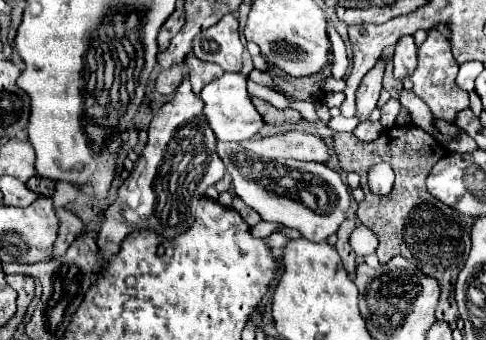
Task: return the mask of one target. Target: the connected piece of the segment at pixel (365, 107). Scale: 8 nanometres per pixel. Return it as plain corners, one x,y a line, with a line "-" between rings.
378,59
374,69
362,79
358,91
356,91
356,103
358,103
358,119
366,121
368,115
372,113
372,109
376,107
376,101
380,97
380,89
382,89
382,77
384,77
384,69
386,63
384,59

